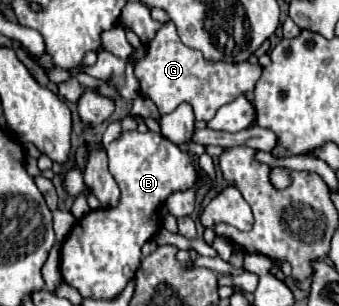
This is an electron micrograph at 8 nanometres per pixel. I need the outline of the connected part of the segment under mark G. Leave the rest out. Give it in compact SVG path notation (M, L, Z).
M168 23L148 43L148 55L136 65L134 73L140 81L142 95L150 97L160 113L172 113L180 103L188 101L194 107L194 115L198 121L210 121L222 105L232 103L242 93L254 89L256 81L260 79L262 67L252 63L210 63L202 57L200 51L188 49L180 41L176 27Z

